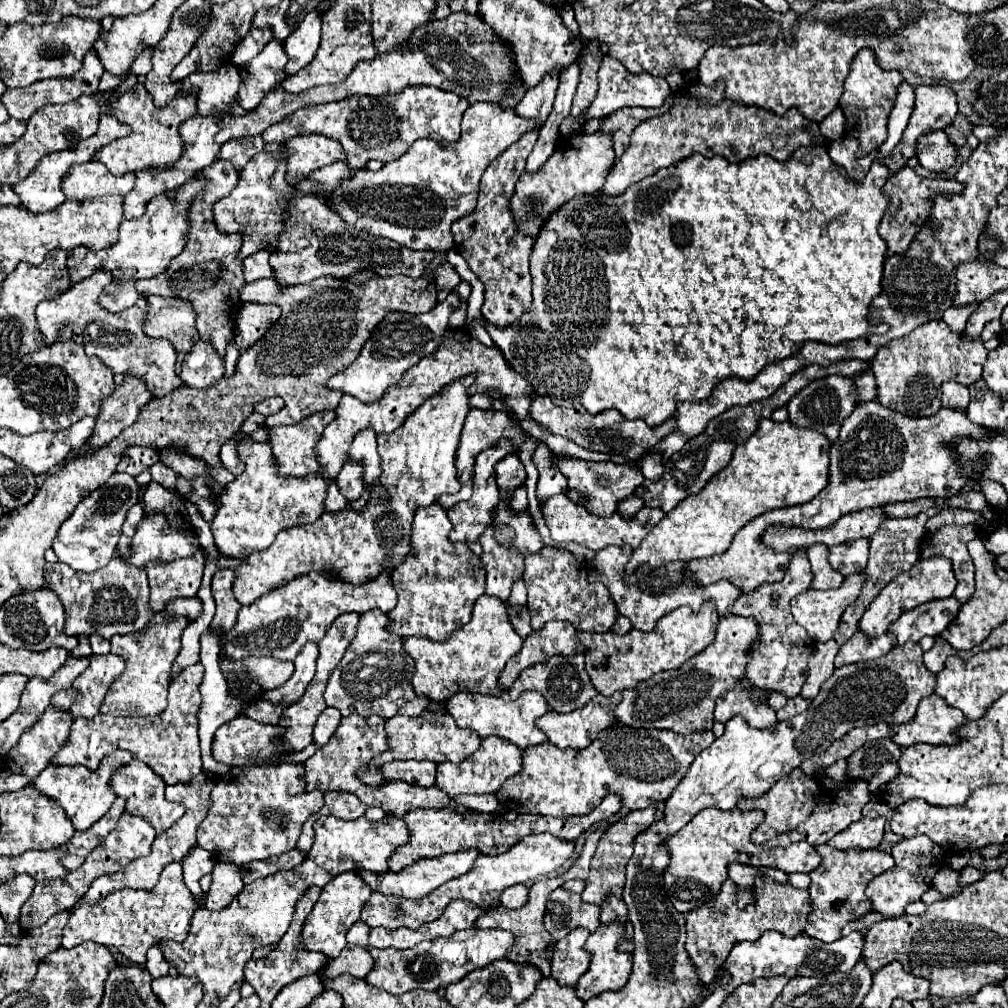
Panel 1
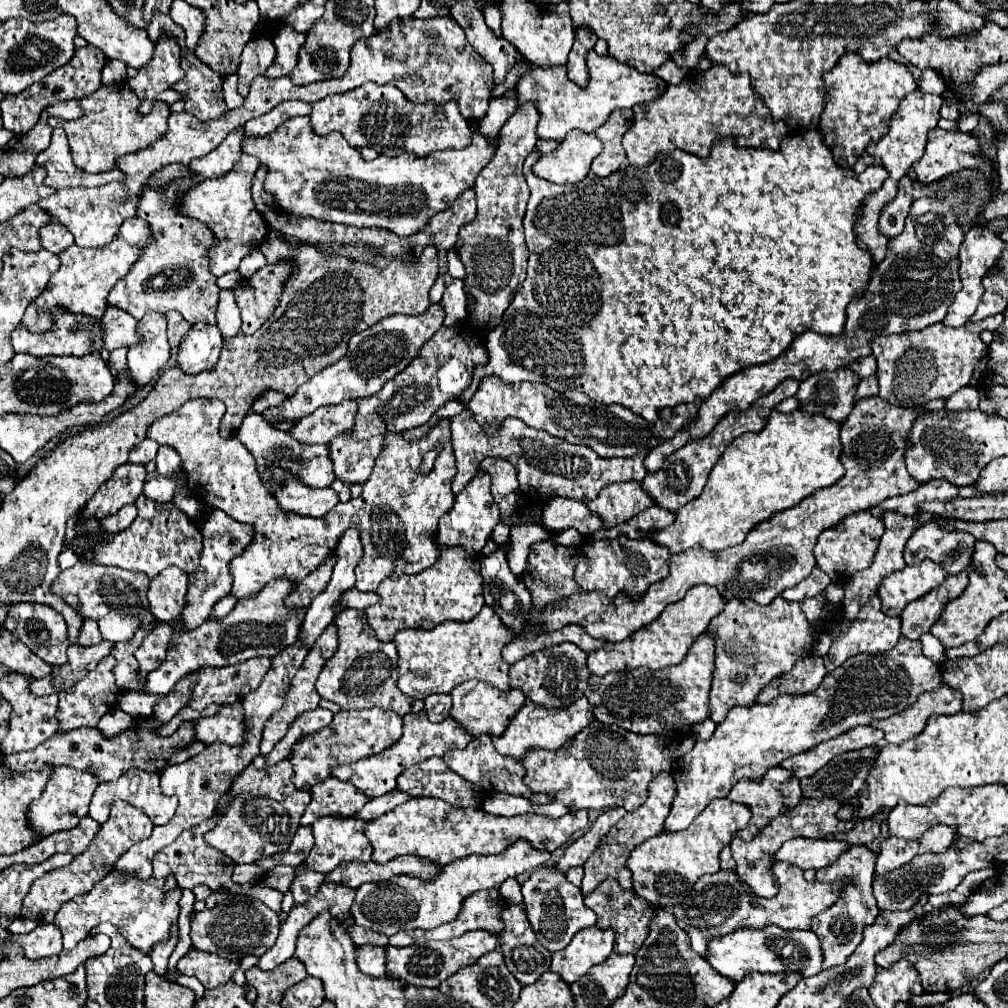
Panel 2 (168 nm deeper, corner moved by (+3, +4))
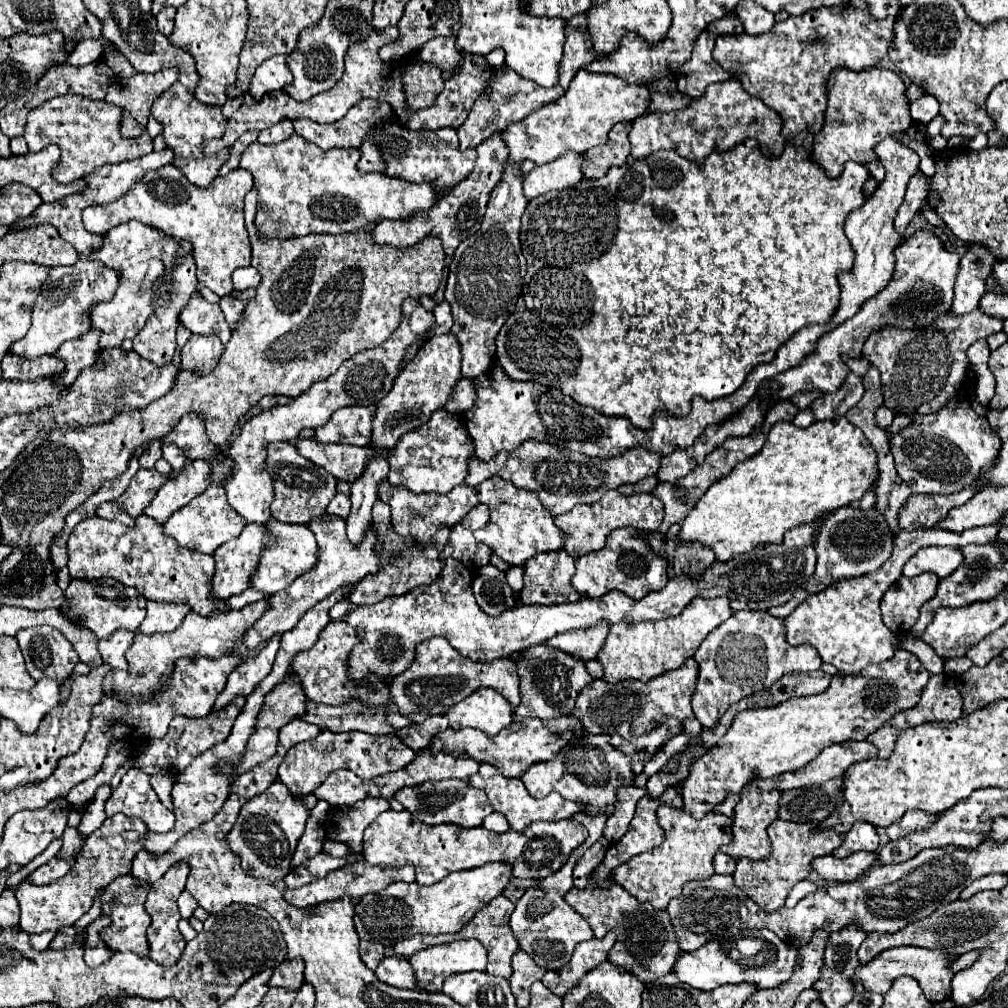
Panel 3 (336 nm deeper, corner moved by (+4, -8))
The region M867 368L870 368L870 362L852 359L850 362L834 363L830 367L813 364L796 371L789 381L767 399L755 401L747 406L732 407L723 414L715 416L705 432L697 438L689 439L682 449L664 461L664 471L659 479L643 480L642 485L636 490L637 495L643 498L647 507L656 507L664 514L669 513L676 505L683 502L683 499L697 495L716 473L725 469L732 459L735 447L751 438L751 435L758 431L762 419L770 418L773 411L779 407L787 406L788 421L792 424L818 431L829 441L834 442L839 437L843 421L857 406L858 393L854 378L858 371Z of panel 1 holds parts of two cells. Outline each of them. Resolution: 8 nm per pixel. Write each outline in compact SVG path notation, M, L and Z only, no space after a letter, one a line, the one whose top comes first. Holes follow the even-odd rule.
M852 359L850 362L834 363L830 367L816 366L816 364L804 367L803 370L796 371L795 374L786 381L774 395L770 395L767 399L755 401L747 406L736 406L732 409L724 411L723 414L715 416L709 422L705 432L698 435L697 438L689 439L684 447L673 453L664 461L664 471L659 479L643 480L642 485L636 490L637 495L643 498L647 507L656 507L663 511L664 514L669 513L676 505L683 502L690 495L697 495L705 488L707 482L727 467L733 456L733 451L737 445L741 445L744 441L751 438L751 435L758 431L758 427L762 419L770 418L773 411L779 407L786 406L794 395L802 391L803 387L811 381L819 379L822 376L841 374L844 377L855 378L858 371L864 371L870 368L870 362L860 362L860 360Z
M829 374L811 381L787 402L789 419L792 424L818 431L834 442L838 437L843 421L851 415L857 406L858 393L854 378L841 374Z

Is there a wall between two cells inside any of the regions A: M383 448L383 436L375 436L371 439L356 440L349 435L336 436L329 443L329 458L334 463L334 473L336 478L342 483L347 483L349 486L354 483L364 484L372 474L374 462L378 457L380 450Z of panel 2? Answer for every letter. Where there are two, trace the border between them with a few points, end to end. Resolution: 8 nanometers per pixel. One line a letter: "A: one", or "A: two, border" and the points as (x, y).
A: one

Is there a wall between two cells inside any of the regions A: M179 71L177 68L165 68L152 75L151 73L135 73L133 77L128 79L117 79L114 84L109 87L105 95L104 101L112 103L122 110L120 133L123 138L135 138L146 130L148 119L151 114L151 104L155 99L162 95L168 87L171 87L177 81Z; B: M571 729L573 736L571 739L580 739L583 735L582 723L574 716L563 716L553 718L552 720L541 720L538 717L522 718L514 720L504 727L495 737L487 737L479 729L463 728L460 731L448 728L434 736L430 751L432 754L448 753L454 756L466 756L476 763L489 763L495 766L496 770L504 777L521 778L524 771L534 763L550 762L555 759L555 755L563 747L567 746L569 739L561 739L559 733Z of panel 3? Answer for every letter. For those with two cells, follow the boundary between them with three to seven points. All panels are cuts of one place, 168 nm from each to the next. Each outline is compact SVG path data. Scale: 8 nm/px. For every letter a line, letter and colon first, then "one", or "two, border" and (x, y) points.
A: one
B: one

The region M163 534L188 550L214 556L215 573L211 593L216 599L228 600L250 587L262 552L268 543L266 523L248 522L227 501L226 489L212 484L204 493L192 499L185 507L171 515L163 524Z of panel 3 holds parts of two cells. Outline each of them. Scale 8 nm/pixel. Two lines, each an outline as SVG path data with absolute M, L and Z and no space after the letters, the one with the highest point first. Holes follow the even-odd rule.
M212 484L204 493L167 519L163 524L163 534L175 539L181 547L214 556L218 547L239 536L247 524L248 521L229 505L226 489L222 485Z
M248 522L239 536L223 543L215 550L215 573L212 575L211 582L211 593L214 598L228 600L230 597L240 595L250 587L251 576L262 559L266 543L268 543L266 523Z

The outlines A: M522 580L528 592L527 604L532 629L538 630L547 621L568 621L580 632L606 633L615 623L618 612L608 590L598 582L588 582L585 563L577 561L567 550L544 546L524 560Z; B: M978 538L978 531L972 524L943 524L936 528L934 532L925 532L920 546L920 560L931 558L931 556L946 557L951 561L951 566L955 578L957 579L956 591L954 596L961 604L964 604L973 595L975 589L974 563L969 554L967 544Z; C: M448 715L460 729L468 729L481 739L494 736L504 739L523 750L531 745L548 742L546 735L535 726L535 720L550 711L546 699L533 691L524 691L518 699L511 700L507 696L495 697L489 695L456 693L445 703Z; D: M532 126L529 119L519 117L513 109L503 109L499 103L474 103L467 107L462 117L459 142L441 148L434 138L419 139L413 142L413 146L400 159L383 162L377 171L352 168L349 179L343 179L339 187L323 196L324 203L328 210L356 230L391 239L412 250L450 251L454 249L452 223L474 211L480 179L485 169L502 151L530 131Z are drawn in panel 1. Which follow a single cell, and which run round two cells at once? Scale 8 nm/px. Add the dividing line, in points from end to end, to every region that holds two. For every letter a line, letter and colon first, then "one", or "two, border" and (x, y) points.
A: one
B: one
C: one
D: one

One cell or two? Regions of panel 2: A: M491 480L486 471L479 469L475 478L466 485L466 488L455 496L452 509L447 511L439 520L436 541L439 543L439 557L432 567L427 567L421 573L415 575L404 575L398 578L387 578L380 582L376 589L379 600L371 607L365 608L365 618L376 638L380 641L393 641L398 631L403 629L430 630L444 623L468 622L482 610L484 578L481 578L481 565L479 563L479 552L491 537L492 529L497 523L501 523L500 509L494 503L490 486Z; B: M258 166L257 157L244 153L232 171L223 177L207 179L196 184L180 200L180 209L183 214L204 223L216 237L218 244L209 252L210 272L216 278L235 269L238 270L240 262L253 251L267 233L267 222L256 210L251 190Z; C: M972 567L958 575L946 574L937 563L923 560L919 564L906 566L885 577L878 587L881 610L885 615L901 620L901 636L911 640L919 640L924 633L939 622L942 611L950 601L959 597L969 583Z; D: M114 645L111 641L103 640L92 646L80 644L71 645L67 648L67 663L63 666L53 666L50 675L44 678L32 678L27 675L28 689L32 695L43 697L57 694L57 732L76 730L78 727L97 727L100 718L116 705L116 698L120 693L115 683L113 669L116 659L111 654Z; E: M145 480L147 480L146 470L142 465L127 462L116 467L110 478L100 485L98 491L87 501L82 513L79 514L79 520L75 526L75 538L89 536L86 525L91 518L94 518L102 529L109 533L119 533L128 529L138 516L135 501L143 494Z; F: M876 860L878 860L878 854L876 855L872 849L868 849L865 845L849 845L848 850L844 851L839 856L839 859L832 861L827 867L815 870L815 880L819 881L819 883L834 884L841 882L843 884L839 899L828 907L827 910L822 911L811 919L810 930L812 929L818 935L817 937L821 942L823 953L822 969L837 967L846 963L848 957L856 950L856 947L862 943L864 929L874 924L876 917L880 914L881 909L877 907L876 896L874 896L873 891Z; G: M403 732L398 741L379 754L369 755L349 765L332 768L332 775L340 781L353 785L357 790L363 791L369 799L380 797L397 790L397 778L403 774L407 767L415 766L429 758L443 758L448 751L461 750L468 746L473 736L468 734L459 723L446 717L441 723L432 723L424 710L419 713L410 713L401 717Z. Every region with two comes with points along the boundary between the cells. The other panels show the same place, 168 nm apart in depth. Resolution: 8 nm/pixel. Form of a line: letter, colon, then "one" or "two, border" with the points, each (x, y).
A: two, border (440, 545), (459, 545), (478, 554)
B: one
C: two, border (948, 574), (938, 586), (935, 586), (919, 598), (912, 600), (901, 611), (899, 618)
D: two, border (110, 654), (108, 653), (71, 686), (56, 693)
E: two, border (134, 504), (124, 504), (115, 512), (105, 516), (100, 521), (100, 524)
F: one
G: one

